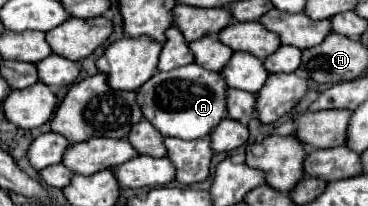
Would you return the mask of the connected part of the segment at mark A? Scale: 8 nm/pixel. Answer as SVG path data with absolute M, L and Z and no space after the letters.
M190 63L168 73L158 71L156 75L152 75L138 89L138 105L142 107L144 117L164 137L192 141L208 137L214 131L214 127L218 127L218 123L228 117L226 91L228 83L222 79L220 73L206 71L204 67L198 67L198 63Z

